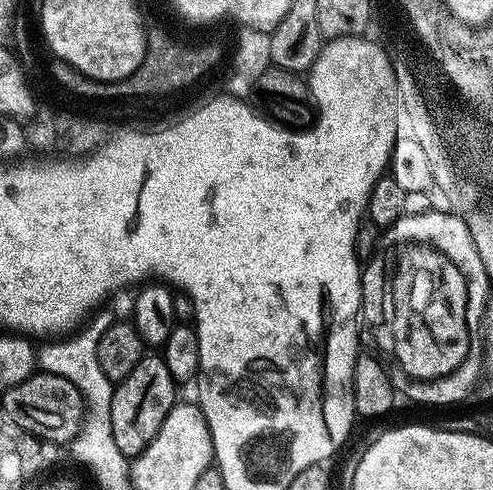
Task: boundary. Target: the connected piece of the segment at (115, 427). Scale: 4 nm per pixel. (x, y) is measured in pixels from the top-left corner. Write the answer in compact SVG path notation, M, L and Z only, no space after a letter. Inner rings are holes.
M143 355L127 377L114 385L111 405L112 436L127 459L133 459L146 450L148 443L160 431L164 419L174 410L174 388L174 376L158 355Z

